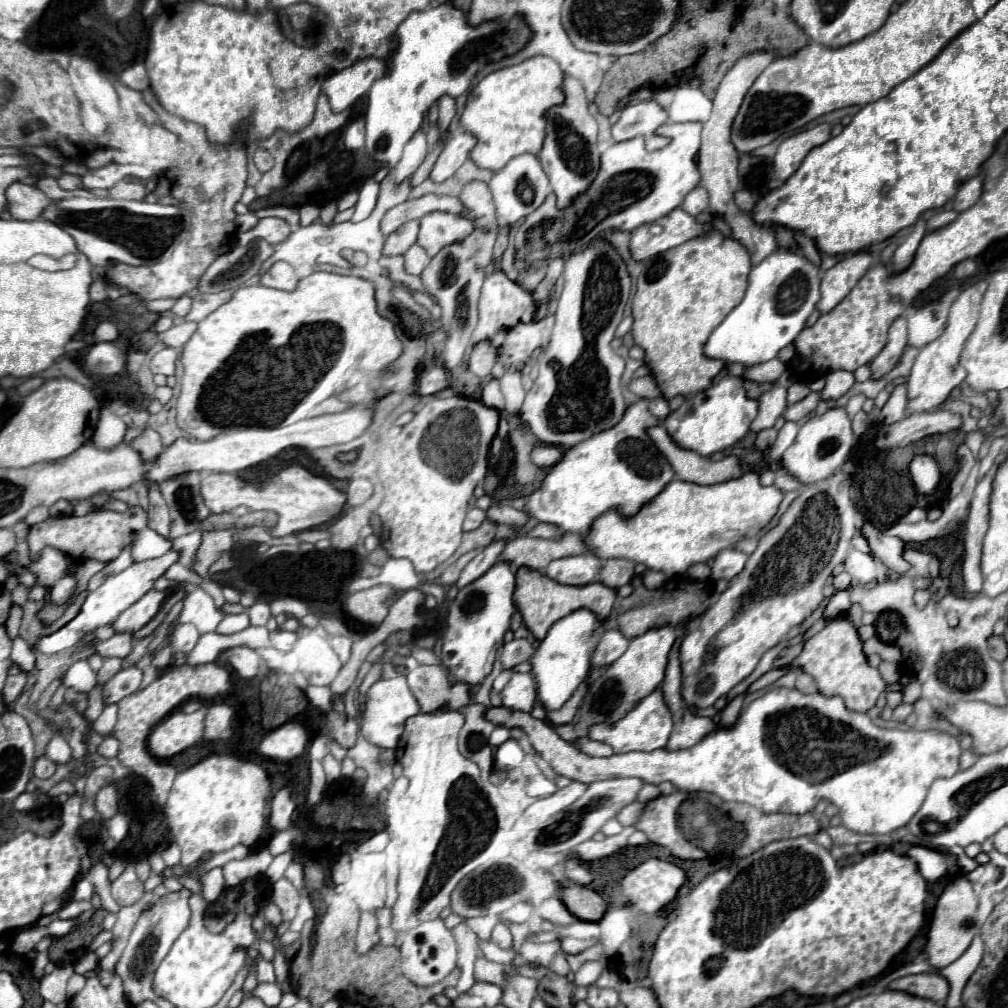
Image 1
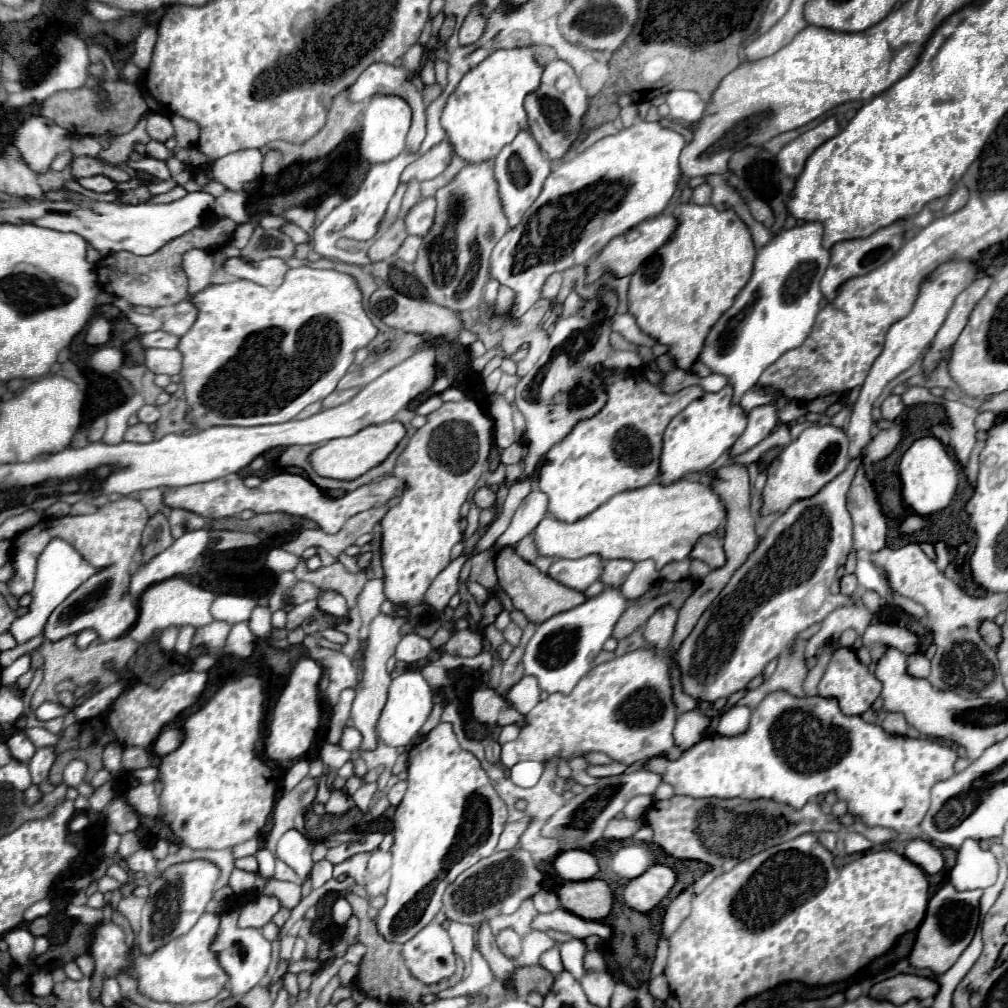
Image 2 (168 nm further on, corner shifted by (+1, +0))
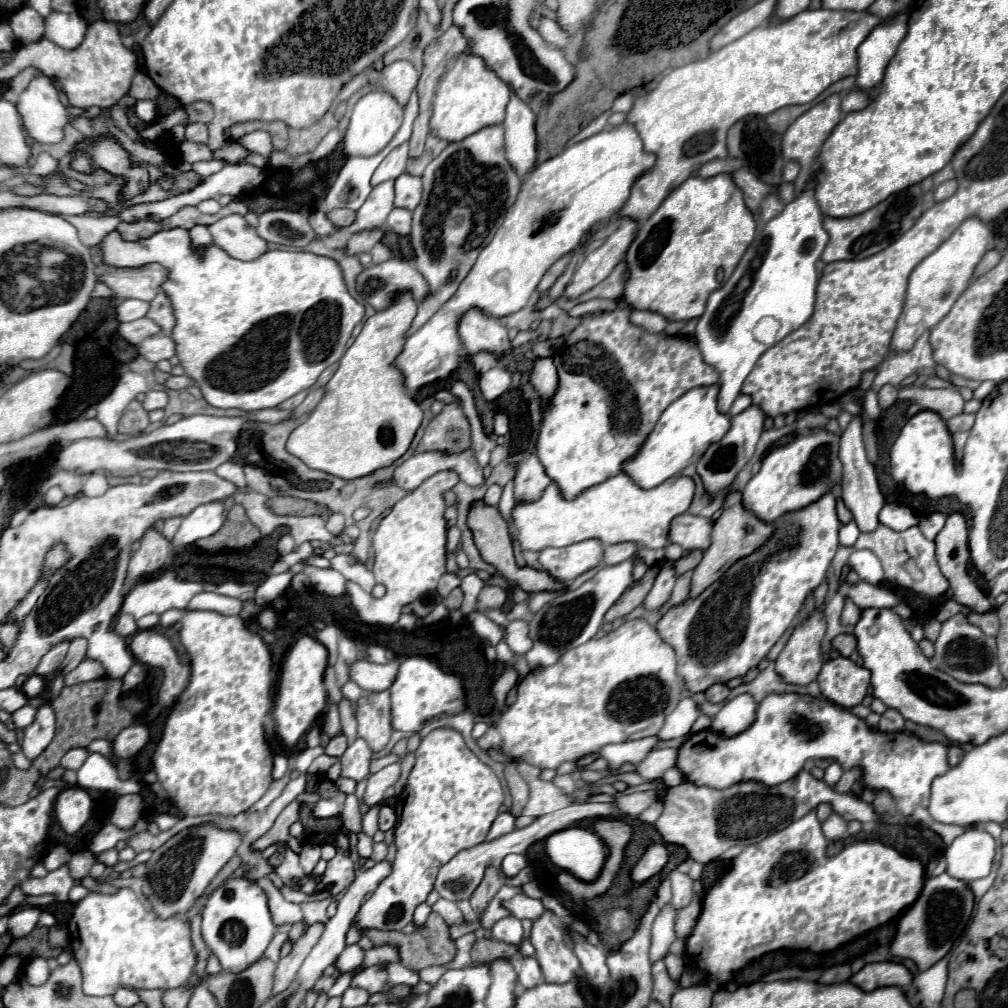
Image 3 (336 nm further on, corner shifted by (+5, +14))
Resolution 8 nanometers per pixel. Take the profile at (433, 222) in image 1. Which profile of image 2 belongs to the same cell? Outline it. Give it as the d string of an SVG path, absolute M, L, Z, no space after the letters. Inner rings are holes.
M424 198L422 202L418 202L404 218L406 222L406 230L412 236L420 236L424 238L424 234L428 234L428 230L432 228L432 218L436 214L436 200L434 198Z

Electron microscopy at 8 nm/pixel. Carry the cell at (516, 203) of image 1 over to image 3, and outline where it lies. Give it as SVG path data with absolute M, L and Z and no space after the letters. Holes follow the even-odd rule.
M512 92L504 118L506 158L520 176L528 174L536 164L534 122L536 122L534 110Z

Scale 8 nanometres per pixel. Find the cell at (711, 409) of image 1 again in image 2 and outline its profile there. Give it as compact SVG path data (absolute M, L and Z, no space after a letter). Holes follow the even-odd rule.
M724 386L716 394L704 394L690 402L678 416L672 418L664 432L664 448L662 448L662 484L676 482L692 472L706 470L712 462L716 462L746 430L748 414L732 402L732 386Z

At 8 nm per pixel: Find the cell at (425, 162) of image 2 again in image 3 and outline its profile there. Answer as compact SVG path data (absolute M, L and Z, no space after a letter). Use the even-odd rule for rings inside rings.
M404 142L402 146L394 148L394 150L382 160L382 164L376 168L376 172L372 174L372 186L378 186L380 182L398 178L398 176L406 170L406 160L408 160L408 144Z

